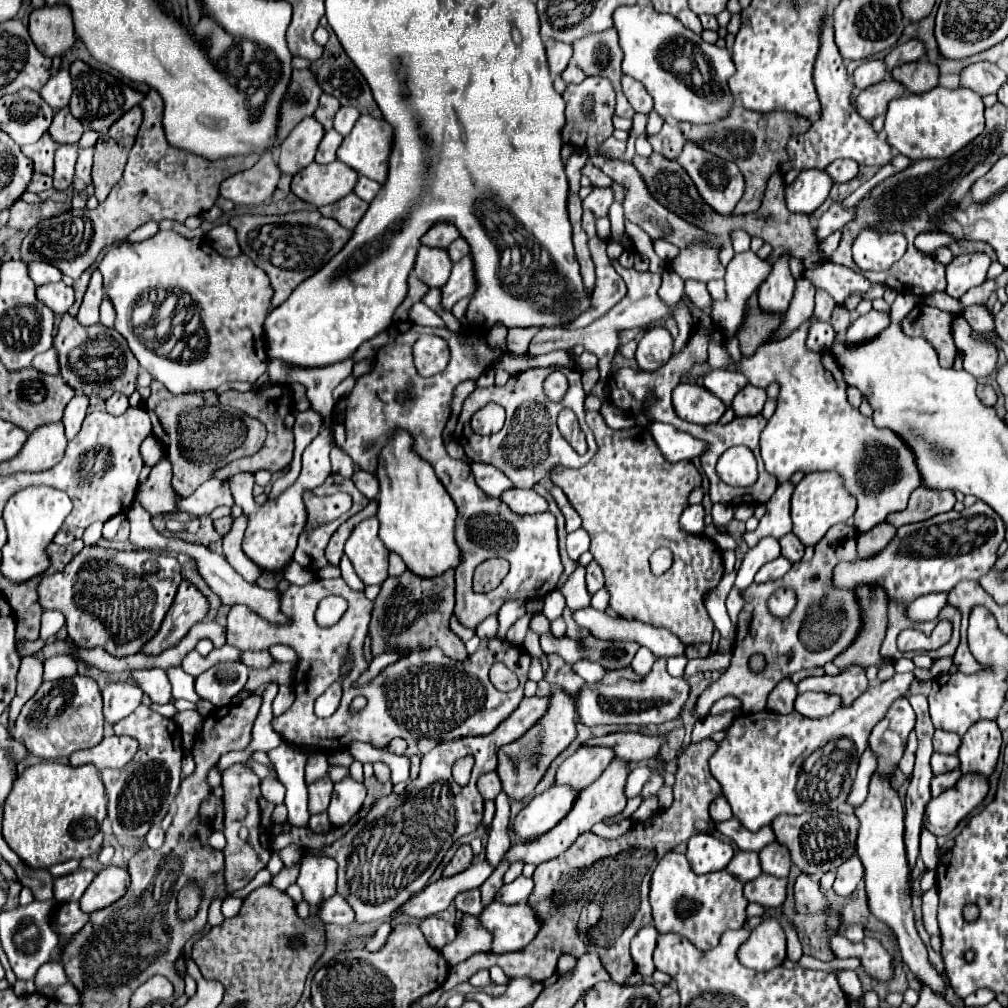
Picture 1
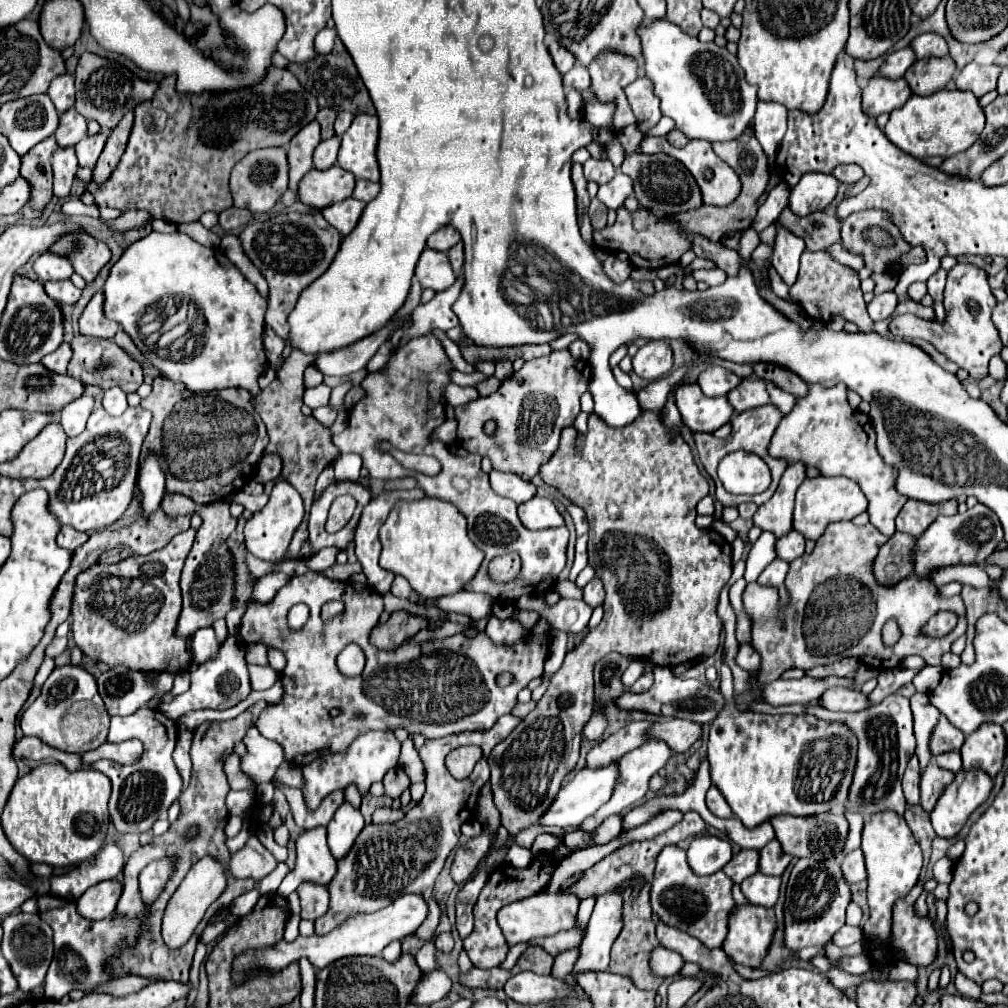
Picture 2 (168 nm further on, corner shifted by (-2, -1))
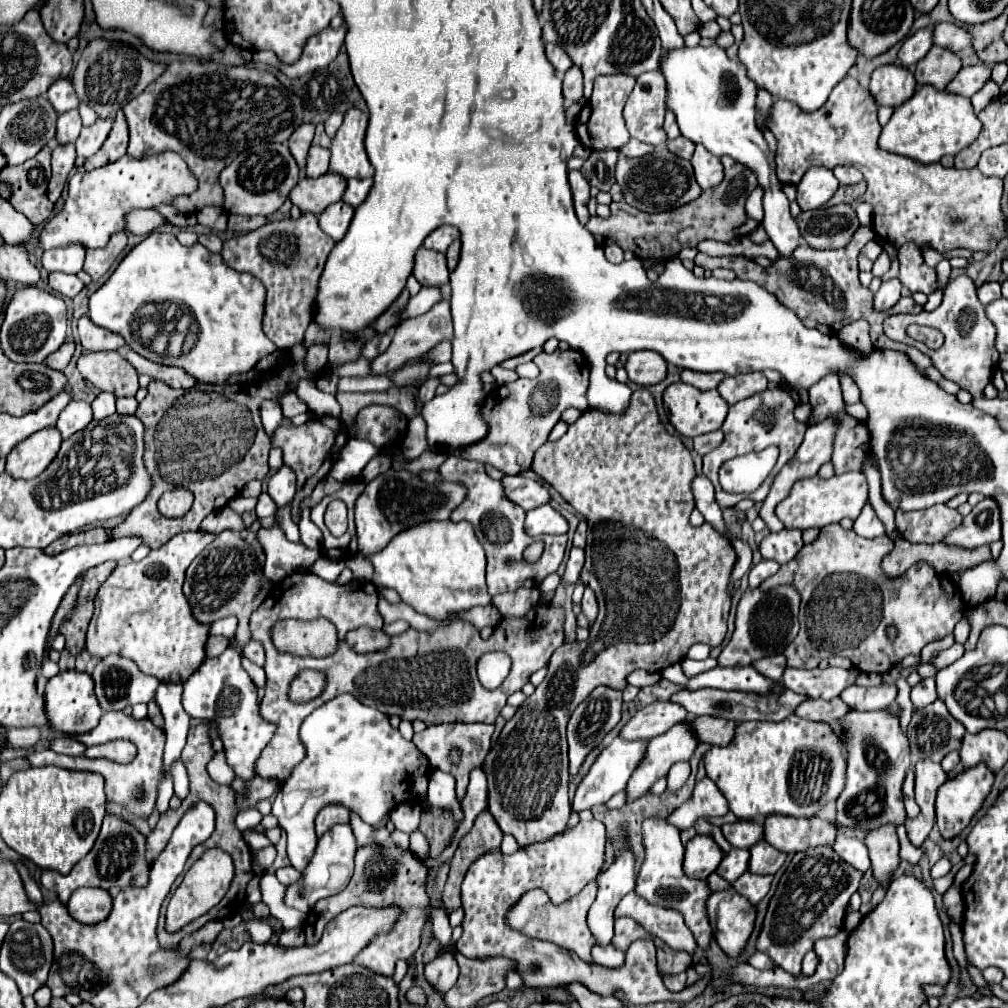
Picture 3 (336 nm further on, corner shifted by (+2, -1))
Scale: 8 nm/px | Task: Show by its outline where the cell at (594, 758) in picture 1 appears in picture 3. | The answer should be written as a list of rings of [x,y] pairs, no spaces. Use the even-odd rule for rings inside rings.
[[[653,701],[647,707],[639,709],[635,717],[621,729],[625,739],[653,739],[673,725],[685,721],[687,711],[679,703],[673,701]]]

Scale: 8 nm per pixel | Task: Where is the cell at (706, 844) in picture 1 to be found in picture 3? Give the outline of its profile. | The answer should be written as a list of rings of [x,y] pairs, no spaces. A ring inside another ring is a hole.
[[[695,835],[685,843],[683,871],[691,879],[707,879],[721,863],[723,853],[719,845],[707,835]]]

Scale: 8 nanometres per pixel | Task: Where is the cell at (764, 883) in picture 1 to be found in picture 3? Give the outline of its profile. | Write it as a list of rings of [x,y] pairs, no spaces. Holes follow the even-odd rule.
[[[745,871],[735,883],[735,891],[739,895],[745,895],[753,905],[757,905],[769,891],[769,885],[771,885],[771,875],[755,875],[755,873],[749,873]]]

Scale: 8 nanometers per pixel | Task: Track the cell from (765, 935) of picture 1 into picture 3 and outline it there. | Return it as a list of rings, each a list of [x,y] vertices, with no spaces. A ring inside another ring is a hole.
[[[733,887],[711,893],[705,907],[719,947],[737,957],[753,931],[755,907],[743,895],[737,895]]]

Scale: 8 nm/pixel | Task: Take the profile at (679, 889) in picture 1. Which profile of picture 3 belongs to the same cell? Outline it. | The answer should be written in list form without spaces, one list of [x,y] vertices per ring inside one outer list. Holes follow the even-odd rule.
[[[647,817],[643,821],[643,849],[645,849],[645,859],[643,865],[637,873],[637,885],[635,885],[635,893],[649,899],[649,903],[653,905],[661,905],[661,907],[673,907],[677,911],[681,911],[681,915],[685,917],[687,927],[691,929],[691,933],[695,935],[695,941],[701,949],[709,947],[711,941],[711,927],[707,921],[707,911],[705,911],[705,901],[707,895],[711,893],[705,881],[697,881],[697,879],[689,879],[683,873],[683,843],[679,839],[679,827],[671,825],[667,819],[659,819],[659,817]]]

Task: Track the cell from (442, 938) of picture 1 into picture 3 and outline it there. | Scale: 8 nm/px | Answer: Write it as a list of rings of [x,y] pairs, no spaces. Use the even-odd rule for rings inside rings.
[[[451,953],[437,957],[435,961],[425,965],[425,979],[433,985],[435,991],[439,991],[443,995],[455,985],[457,975],[459,975],[459,967]]]

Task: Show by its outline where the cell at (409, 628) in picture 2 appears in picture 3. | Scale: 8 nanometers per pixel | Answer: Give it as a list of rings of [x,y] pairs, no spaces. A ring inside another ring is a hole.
[[[359,627],[349,631],[345,641],[357,653],[373,653],[389,647],[389,635],[385,635],[383,631],[373,631],[369,627]]]

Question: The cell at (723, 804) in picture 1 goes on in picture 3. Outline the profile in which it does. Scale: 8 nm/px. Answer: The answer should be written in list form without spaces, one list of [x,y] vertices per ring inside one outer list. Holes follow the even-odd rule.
[[[703,777],[697,781],[693,795],[669,815],[669,821],[677,823],[679,829],[683,830],[695,825],[701,817],[721,817],[727,815],[727,811],[727,799],[719,787],[709,777]]]

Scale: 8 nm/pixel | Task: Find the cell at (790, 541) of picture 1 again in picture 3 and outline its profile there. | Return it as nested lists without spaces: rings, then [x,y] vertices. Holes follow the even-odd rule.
[[[783,529],[779,533],[769,533],[761,545],[759,551],[763,559],[771,559],[777,563],[789,563],[803,547],[801,531],[799,529]]]

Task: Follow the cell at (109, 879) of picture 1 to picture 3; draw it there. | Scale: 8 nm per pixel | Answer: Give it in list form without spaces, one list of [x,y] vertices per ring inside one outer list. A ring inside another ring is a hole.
[[[97,887],[77,889],[73,891],[67,909],[75,921],[85,925],[97,925],[105,921],[111,913],[111,895]]]

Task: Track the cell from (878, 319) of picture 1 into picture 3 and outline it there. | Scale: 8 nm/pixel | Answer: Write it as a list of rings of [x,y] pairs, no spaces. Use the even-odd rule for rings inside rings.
[[[899,279],[885,281],[881,285],[881,289],[875,293],[875,309],[885,311],[885,309],[893,307],[899,301],[899,297],[901,297],[901,289],[903,289],[903,285],[901,285]]]

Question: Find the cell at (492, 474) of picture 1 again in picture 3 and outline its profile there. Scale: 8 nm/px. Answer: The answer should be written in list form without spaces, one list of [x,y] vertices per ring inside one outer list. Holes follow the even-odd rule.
[[[523,475],[505,477],[503,487],[505,487],[505,493],[509,495],[509,499],[513,503],[521,505],[525,511],[531,511],[531,509],[541,507],[541,505],[551,501],[549,491],[545,489],[543,483],[533,481],[529,477],[523,477]]]

